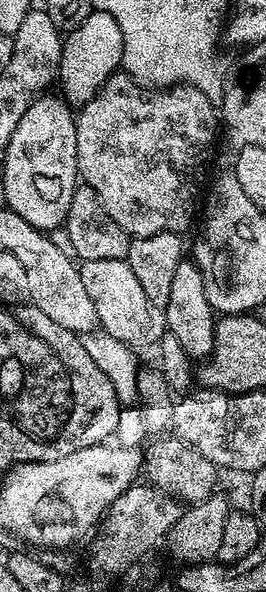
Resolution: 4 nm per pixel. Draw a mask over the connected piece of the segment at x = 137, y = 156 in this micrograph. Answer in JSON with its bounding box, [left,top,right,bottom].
[75,72,218,238]

